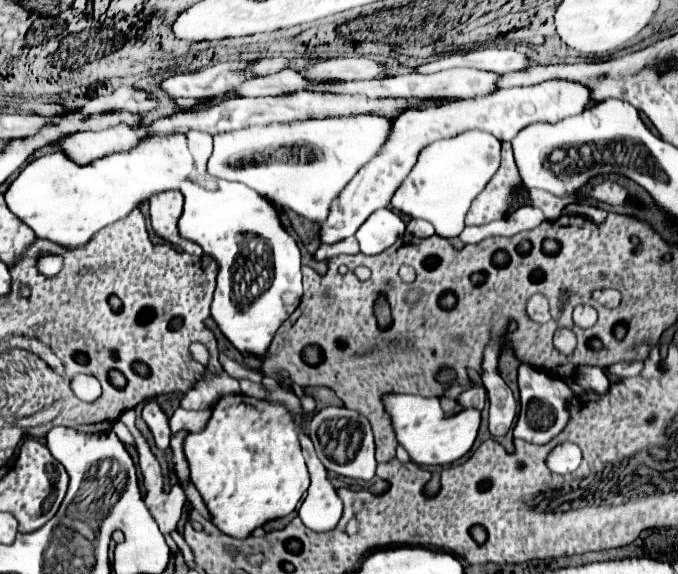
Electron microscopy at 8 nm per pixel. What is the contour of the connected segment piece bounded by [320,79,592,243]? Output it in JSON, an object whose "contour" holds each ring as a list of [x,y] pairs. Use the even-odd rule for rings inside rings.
{"contour":[[[550,79],[532,87],[512,87],[498,89],[486,97],[464,99],[460,103],[450,103],[434,109],[420,111],[404,111],[392,129],[392,137],[384,143],[380,157],[374,157],[364,169],[356,173],[356,177],[344,187],[344,193],[332,205],[328,221],[320,227],[322,243],[334,243],[344,237],[350,237],[358,231],[358,227],[380,207],[388,207],[394,191],[408,177],[412,165],[416,163],[416,153],[420,153],[420,145],[428,145],[428,141],[436,141],[440,137],[454,137],[464,129],[482,129],[498,137],[500,141],[512,141],[520,129],[532,123],[556,123],[564,117],[572,117],[582,113],[590,105],[590,89],[578,81],[568,79]]]}

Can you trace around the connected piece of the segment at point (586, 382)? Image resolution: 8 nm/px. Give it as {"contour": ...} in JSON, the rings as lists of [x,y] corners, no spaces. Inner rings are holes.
{"contour":[[[580,367],[576,371],[576,379],[574,383],[570,383],[572,387],[576,385],[582,385],[584,389],[592,389],[596,393],[606,393],[608,387],[610,387],[610,381],[606,377],[606,373],[598,367]]]}

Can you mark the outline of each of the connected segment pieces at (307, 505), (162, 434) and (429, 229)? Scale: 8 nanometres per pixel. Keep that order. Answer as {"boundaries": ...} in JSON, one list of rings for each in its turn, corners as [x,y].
{"boundaries":[[[[300,433],[300,445],[302,445],[302,453],[304,453],[312,483],[308,487],[308,495],[302,507],[298,509],[298,515],[308,529],[332,531],[342,517],[342,501],[336,495],[334,487],[330,485],[326,477],[326,469],[314,453],[312,441],[304,433]]],[[[146,401],[144,409],[142,409],[142,419],[150,427],[156,445],[160,449],[168,449],[168,445],[170,445],[170,425],[168,425],[168,417],[162,411],[162,407],[156,401]]],[[[412,219],[406,229],[408,229],[408,233],[412,233],[416,237],[430,237],[430,235],[434,235],[434,227],[428,221],[422,221],[422,219],[418,219],[418,221]]]]}

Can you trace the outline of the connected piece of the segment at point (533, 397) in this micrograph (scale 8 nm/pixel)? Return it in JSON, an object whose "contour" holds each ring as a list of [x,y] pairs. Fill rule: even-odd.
{"contour":[[[530,365],[518,367],[518,387],[520,387],[520,417],[514,427],[516,439],[526,439],[534,445],[544,445],[552,441],[560,431],[564,431],[570,413],[568,403],[574,397],[572,389],[562,379],[552,379],[544,371]]]}

